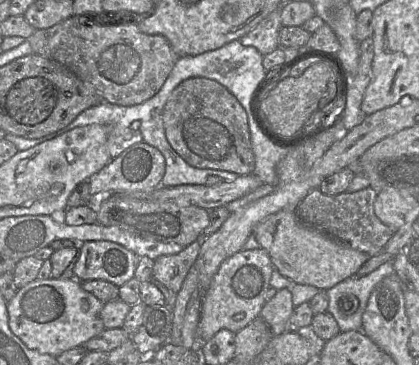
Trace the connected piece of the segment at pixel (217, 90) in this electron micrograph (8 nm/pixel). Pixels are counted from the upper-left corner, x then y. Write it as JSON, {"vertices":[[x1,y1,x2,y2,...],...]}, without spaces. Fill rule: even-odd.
{"vertices":[[202,77,182,81,168,97,162,120,167,141,188,165,200,169,233,172,239,176,253,173,255,159,247,113,235,96,218,82]]}

